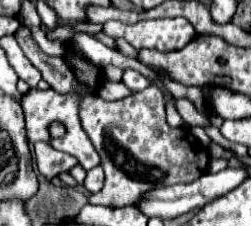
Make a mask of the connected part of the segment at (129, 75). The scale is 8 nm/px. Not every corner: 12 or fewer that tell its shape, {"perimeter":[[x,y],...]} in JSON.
{"perimeter":[[135,69],[123,71],[123,83],[131,91],[151,85],[145,75]]}

